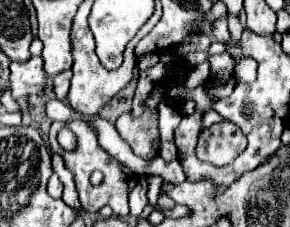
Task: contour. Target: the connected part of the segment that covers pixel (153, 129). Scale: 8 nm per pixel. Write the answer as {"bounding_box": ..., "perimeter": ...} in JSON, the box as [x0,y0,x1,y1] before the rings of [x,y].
{"bounding_box":[115,108,159,158],"perimeter":[[[143,108],[143,114],[139,118],[133,118],[131,114],[119,116],[115,124],[119,136],[131,146],[133,154],[141,158],[155,156],[153,150],[159,146],[159,132],[157,132],[157,110],[149,112]]]}

